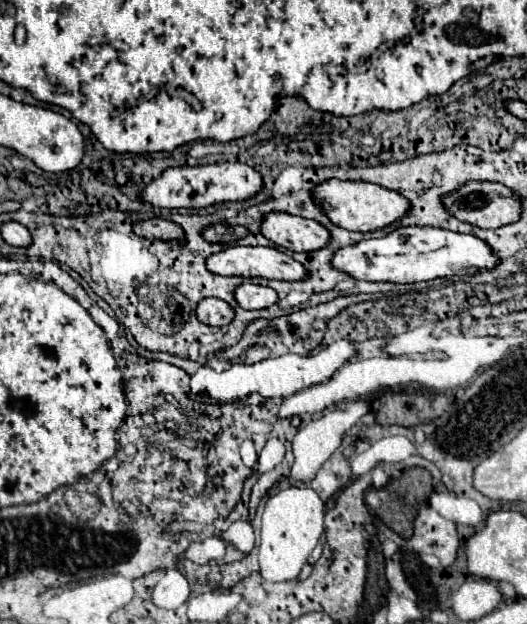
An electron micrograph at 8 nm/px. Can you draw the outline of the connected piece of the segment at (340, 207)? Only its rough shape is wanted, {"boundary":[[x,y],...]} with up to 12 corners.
{"boundary":[[326,180],[314,198],[336,226],[372,232],[410,210],[370,182]]}

